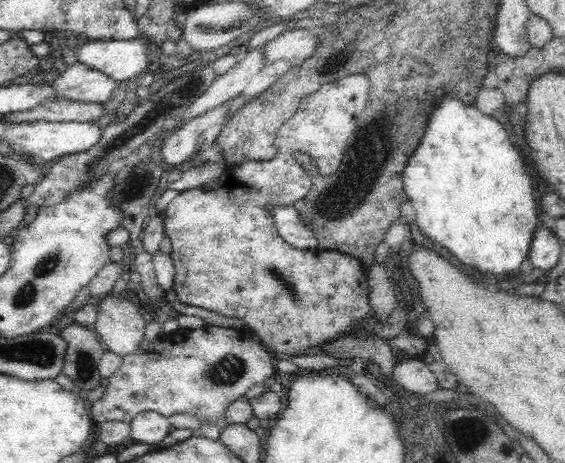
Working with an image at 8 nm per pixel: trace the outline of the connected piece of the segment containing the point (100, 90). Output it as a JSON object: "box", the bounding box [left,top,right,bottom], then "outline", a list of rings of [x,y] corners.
{"box":[51,61,117,103],"outline":[[[77,61],[51,82],[59,97],[85,103],[102,103],[110,100],[117,83],[109,75]]]}

